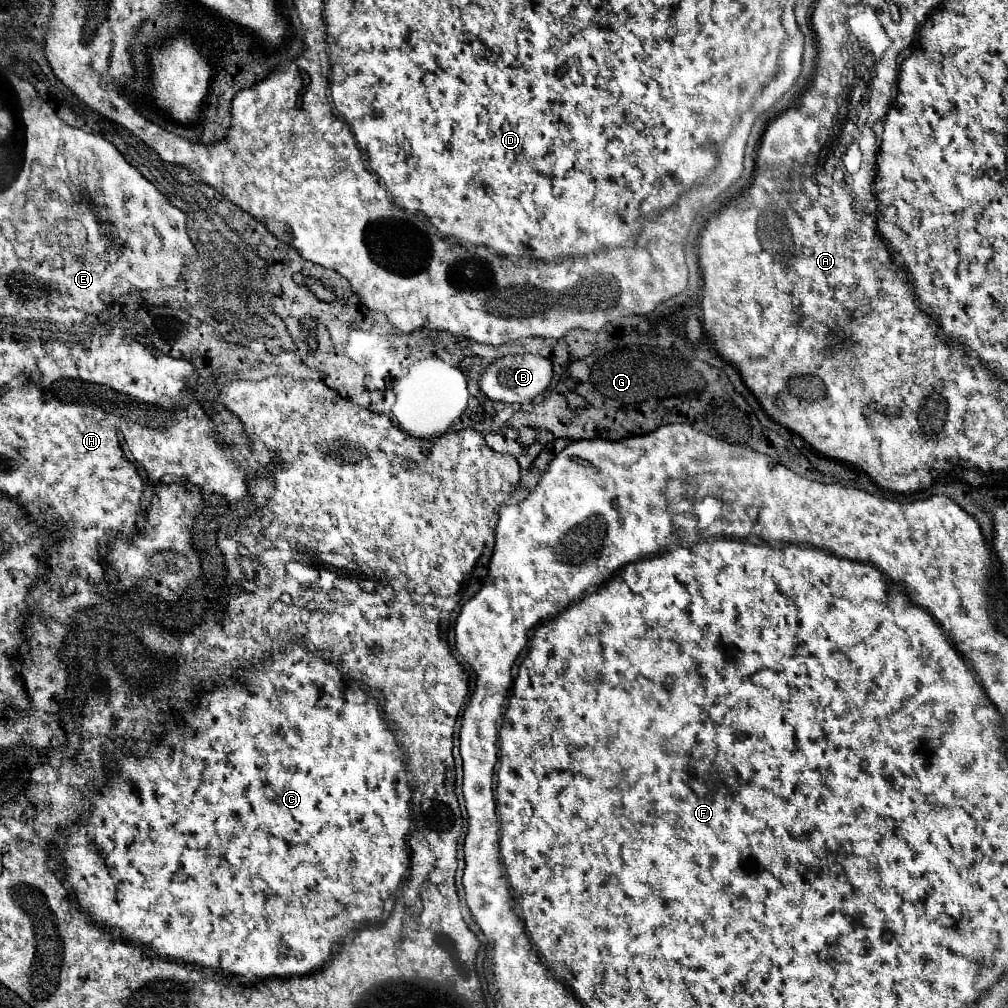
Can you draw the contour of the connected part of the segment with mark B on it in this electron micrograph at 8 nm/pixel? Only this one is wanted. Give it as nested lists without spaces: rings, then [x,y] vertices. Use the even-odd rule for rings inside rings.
[[[525,354],[525,356],[503,356],[495,360],[485,374],[479,380],[481,390],[485,392],[487,398],[505,402],[505,404],[521,404],[533,400],[537,394],[541,394],[551,382],[551,360],[535,354]]]

